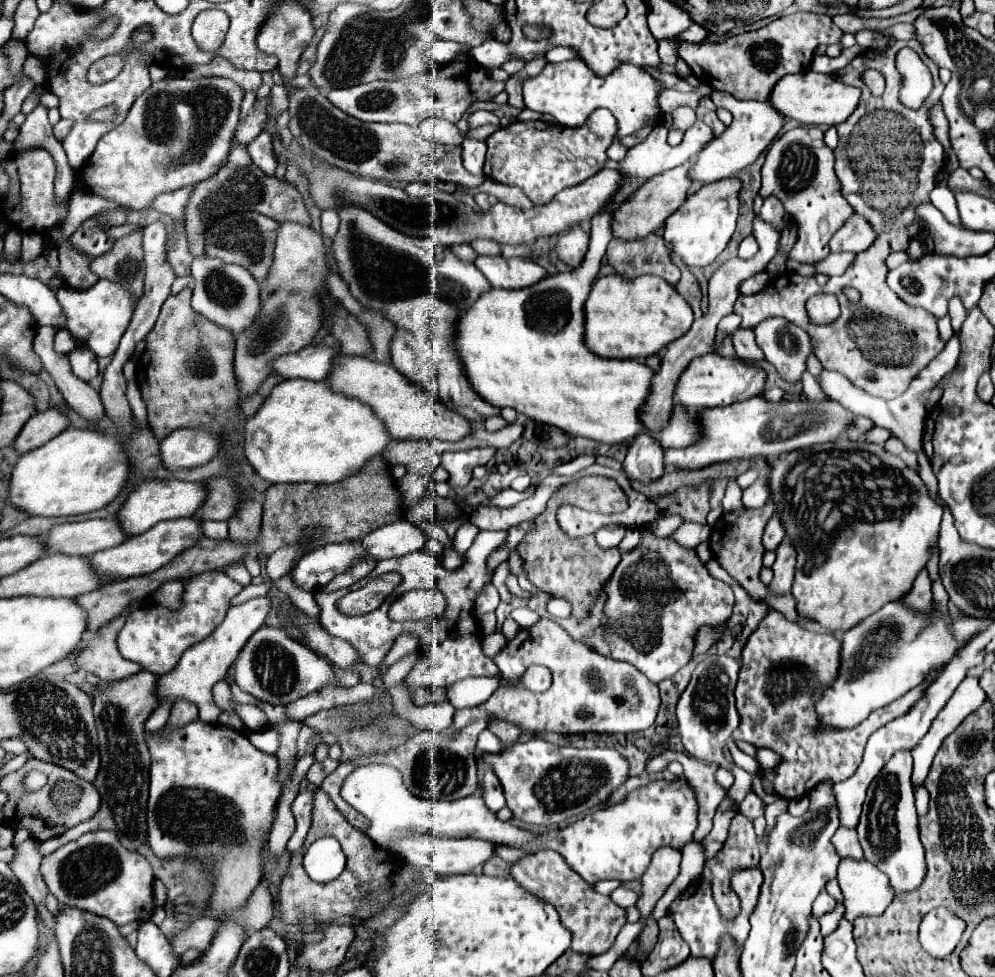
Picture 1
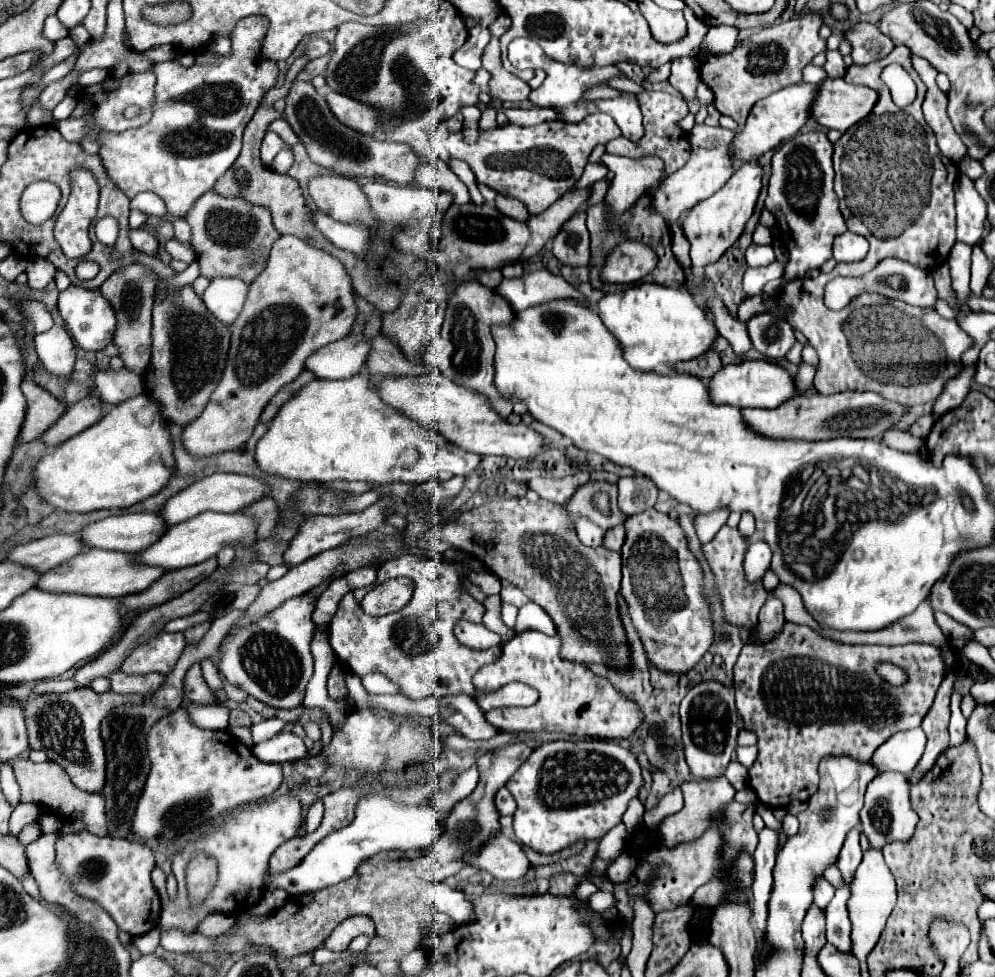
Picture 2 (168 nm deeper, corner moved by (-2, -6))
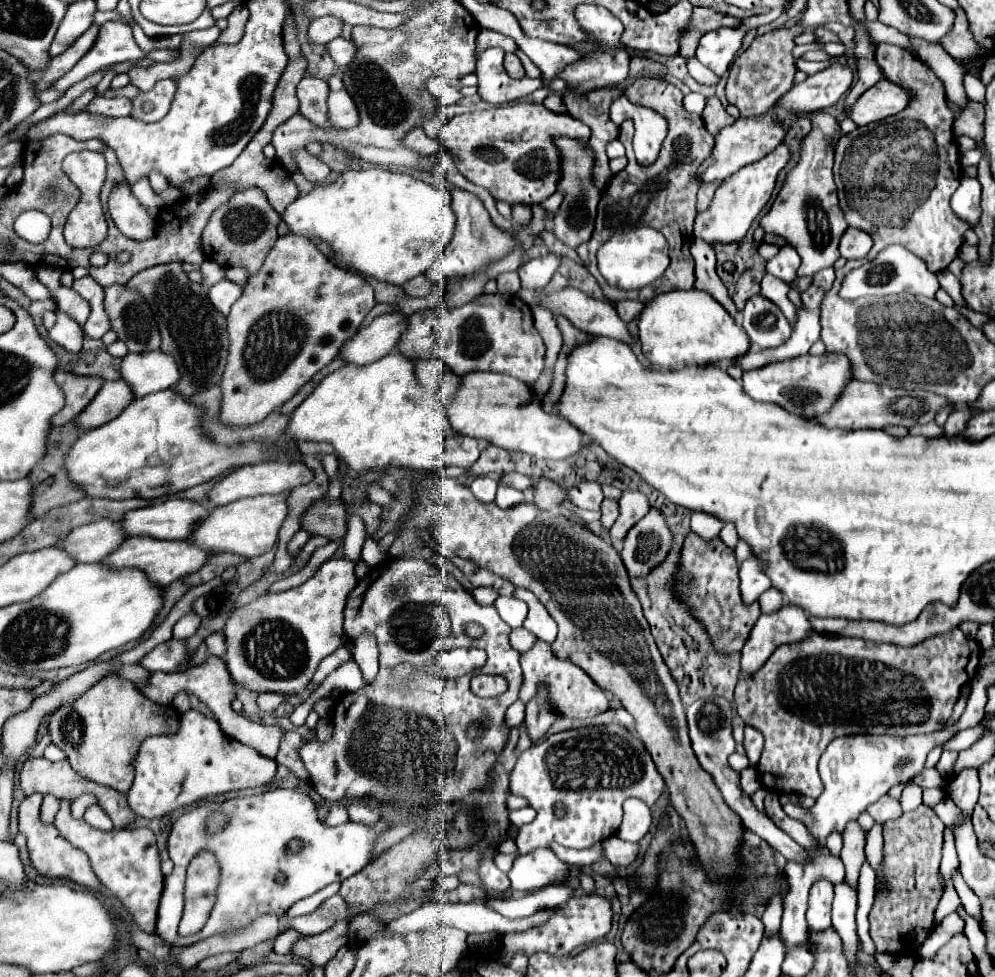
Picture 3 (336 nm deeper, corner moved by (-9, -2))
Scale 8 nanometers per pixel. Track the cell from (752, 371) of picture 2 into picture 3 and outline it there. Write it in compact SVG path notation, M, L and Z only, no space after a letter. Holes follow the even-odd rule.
M828 353L820 357L802 355L796 359L764 365L760 369L744 371L742 387L744 393L756 401L772 401L800 417L816 417L832 407L836 393L840 393L840 389L850 381L850 377L852 377L850 365L844 355L838 353Z

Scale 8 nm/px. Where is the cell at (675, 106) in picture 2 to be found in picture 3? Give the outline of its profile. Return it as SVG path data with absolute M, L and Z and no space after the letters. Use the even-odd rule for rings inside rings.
M640 79L630 89L626 89L624 95L638 105L656 109L668 121L668 135L664 139L666 147L660 149L658 161L654 161L652 165L640 165L632 153L632 123L626 121L624 125L620 125L618 139L626 147L628 165L624 171L620 171L612 177L608 187L604 187L602 199L598 203L596 229L592 233L592 239L578 247L578 255L584 261L586 269L598 279L604 293L612 295L614 289L610 289L606 285L604 277L600 277L600 273L598 273L596 251L604 241L608 241L620 229L626 231L626 229L646 225L646 227L658 229L670 245L670 265L668 265L666 273L654 283L656 291L664 293L664 291L674 291L674 289L692 289L694 265L692 265L692 255L690 255L690 243L694 239L692 225L694 225L694 217L696 217L694 205L696 205L696 191L698 191L696 177L698 177L698 169L700 169L702 161L712 151L714 137L706 131L700 115L686 113L684 105L682 105L682 91L662 79Z

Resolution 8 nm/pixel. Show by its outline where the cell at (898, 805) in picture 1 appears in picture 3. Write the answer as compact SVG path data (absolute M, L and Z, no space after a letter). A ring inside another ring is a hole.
M886 793L884 797L880 797L874 805L868 807L868 813L874 817L874 821L878 825L886 825L888 821L896 821L902 817L902 807L900 807L900 799L892 797L890 793Z

